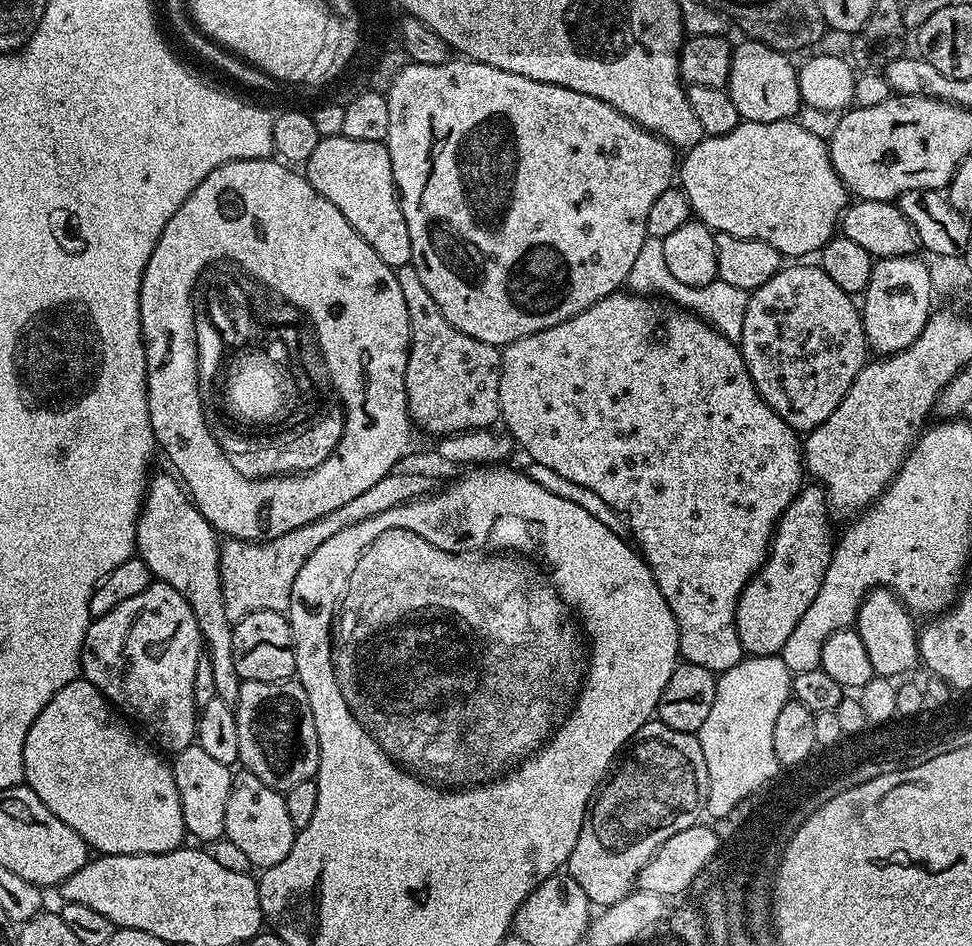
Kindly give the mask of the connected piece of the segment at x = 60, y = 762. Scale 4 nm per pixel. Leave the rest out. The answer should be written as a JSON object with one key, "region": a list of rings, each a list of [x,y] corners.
{"region":[[[78,678],[62,686],[62,690],[46,702],[42,714],[34,718],[26,734],[24,784],[42,798],[46,810],[50,810],[54,818],[62,818],[62,822],[66,822],[66,826],[97,853],[133,856],[173,852],[181,847],[185,831],[182,802],[178,798],[172,765],[167,759],[163,760],[165,757],[143,735],[132,733],[131,723],[123,722],[128,723],[89,680]]]}

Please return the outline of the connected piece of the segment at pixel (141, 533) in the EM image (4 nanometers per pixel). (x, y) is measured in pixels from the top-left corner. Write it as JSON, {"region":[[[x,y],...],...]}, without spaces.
{"region":[[[155,473],[149,479],[136,522],[136,549],[139,559],[146,562],[157,581],[174,586],[190,602],[206,654],[211,658],[216,697],[234,706],[242,681],[234,667],[233,625],[226,618],[224,607],[219,572],[220,540],[215,528],[171,473]]]}

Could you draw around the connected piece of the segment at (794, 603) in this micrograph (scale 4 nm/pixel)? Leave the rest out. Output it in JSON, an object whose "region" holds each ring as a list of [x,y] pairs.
{"region":[[[819,486],[808,487],[801,487],[800,492],[790,502],[790,506],[786,506],[786,510],[780,515],[780,520],[776,524],[776,531],[772,538],[772,547],[768,550],[768,558],[764,561],[763,566],[756,571],[756,575],[744,587],[740,595],[740,601],[736,607],[736,629],[738,630],[740,645],[744,647],[745,653],[748,656],[774,656],[783,653],[784,647],[786,646],[786,638],[790,638],[790,634],[794,634],[794,626],[798,626],[798,618],[802,618],[802,614],[806,614],[806,610],[810,610],[810,602],[814,602],[814,598],[818,594],[818,586],[822,586],[822,578],[830,566],[830,558],[832,557],[832,549],[834,547],[832,524],[828,521],[828,516],[830,517],[830,505],[824,495],[823,488]]]}

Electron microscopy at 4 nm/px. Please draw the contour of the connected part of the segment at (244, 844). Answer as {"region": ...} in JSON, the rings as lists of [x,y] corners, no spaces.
{"region":[[[240,770],[233,775],[230,798],[226,798],[224,836],[234,842],[234,846],[241,848],[257,869],[263,870],[282,862],[282,858],[290,854],[297,831],[290,822],[283,792],[266,786],[266,782],[262,782],[262,778],[253,772]]]}

